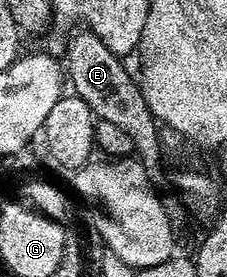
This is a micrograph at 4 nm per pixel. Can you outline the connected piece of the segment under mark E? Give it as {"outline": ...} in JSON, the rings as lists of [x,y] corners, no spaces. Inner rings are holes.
{"outline":[[[78,28],[78,33],[69,41],[65,49],[64,64],[67,66],[67,81],[72,92],[80,96],[90,105],[97,121],[115,123],[115,127],[131,135],[133,153],[146,169],[156,171],[161,165],[162,136],[159,134],[159,123],[147,107],[147,99],[143,95],[140,84],[125,70],[126,62],[116,57],[90,29]]]}

